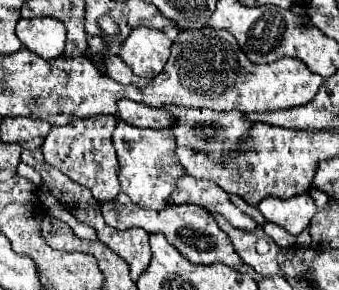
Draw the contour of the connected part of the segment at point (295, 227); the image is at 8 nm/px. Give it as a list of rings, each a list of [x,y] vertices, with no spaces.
[[[308,193],[296,195],[294,199],[264,199],[258,203],[260,213],[266,221],[280,225],[290,235],[298,235],[302,229],[310,225],[310,219],[318,213],[314,199]]]

